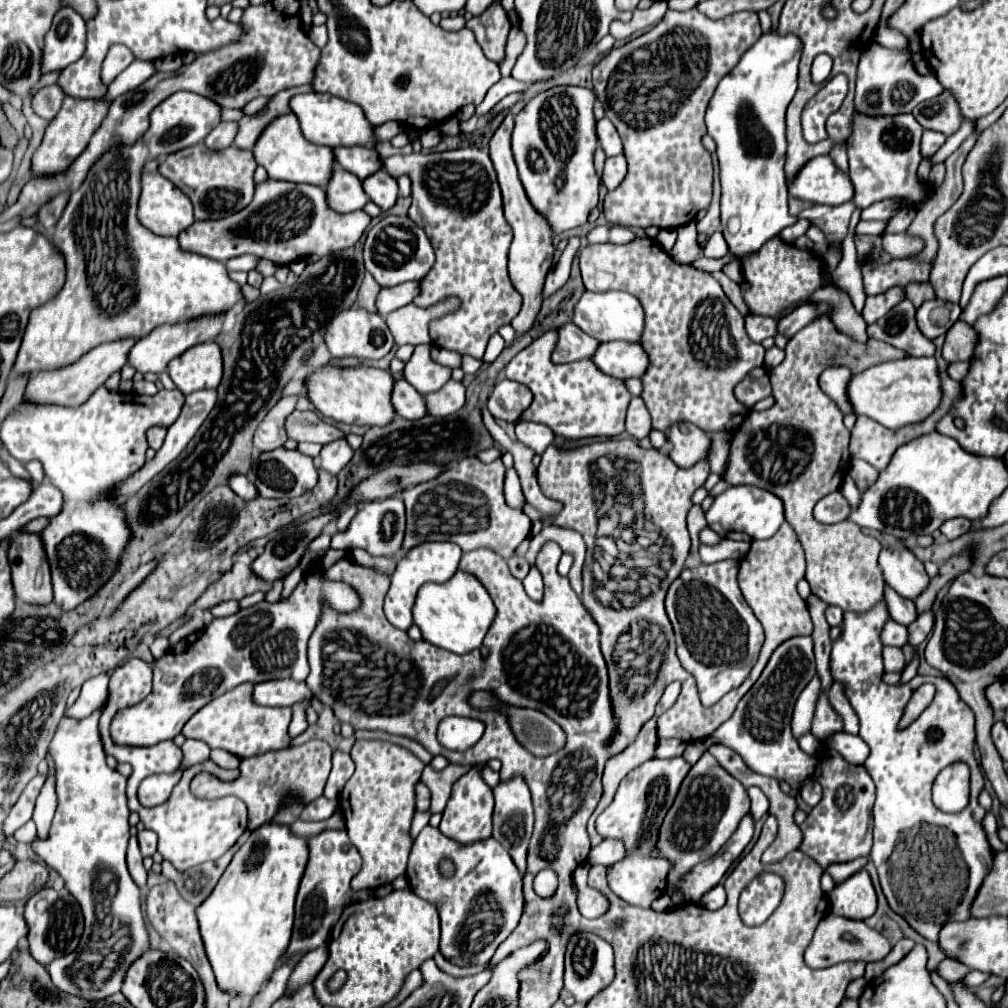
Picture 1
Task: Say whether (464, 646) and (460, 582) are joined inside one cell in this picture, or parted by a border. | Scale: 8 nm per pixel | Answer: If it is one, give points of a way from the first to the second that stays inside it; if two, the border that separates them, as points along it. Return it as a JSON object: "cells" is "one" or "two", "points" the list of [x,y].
{"cells":"one","points":[[467,631]]}

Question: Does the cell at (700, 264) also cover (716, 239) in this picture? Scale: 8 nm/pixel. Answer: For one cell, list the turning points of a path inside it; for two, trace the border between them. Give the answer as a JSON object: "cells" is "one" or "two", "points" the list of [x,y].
{"cells":"two","points":[[702,255],[705,255],[705,258],[710,259],[723,259],[725,256],[728,256],[729,254]]}

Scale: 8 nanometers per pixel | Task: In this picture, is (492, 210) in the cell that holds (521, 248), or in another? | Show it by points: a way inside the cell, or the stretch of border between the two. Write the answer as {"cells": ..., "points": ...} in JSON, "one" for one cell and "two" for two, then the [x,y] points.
{"cells":"two","points":[[493,164],[502,192],[504,215],[513,231],[513,241],[508,253],[508,275],[513,286],[522,296],[521,311],[509,326]]}

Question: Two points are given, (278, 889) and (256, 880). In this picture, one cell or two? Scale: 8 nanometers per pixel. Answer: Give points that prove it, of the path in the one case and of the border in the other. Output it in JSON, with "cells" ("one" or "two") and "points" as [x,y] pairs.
{"cells":"one","points":[[266,888]]}

